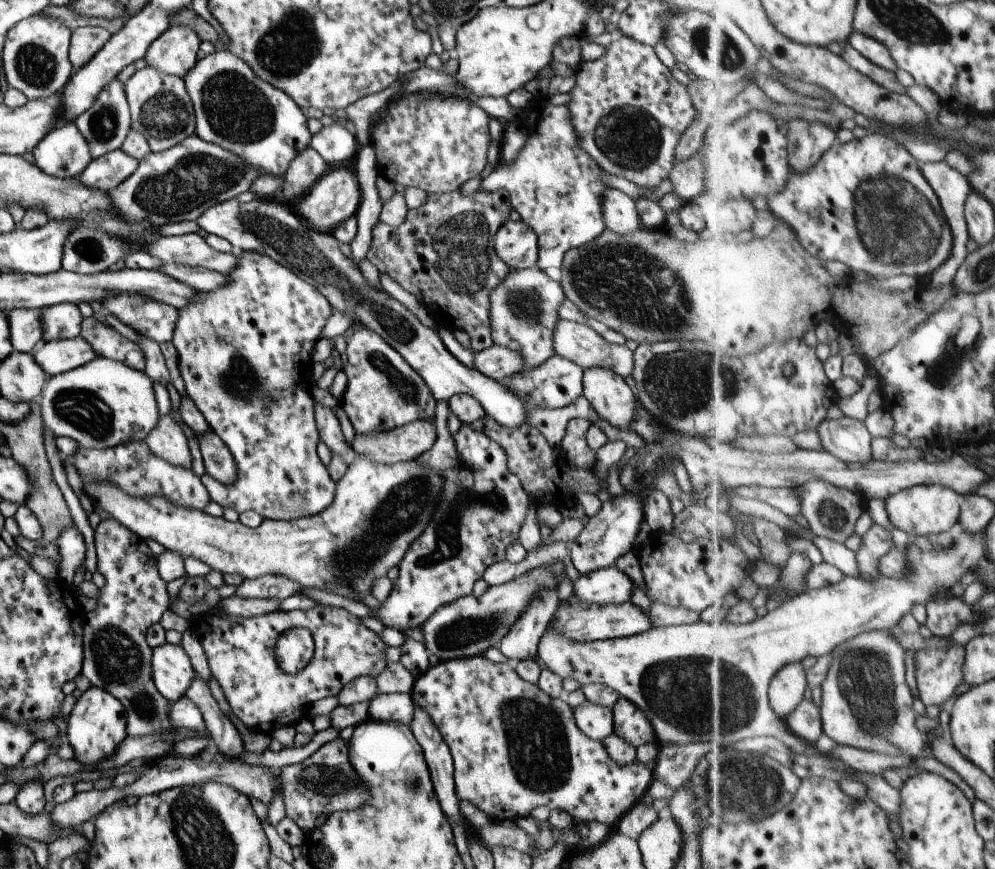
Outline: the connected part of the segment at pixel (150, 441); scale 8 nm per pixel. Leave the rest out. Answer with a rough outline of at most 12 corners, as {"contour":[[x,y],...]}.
{"contour":[[172,414],[145,441],[164,462],[192,470],[188,440]]}

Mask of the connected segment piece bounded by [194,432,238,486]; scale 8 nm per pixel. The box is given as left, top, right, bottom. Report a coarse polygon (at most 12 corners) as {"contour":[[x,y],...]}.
{"contour":[[214,432],[194,433],[205,472],[224,486],[238,476],[227,444]]}

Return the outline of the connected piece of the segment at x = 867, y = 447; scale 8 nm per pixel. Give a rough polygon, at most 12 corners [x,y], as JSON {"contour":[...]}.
{"contour":[[826,419],[824,448],[854,463],[875,459],[874,437],[864,421]]}

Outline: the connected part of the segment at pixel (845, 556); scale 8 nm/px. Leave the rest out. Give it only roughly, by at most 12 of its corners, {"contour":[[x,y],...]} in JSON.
{"contour":[[813,533],[827,563],[846,576],[862,577],[857,552]]}

